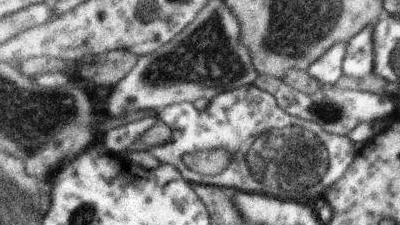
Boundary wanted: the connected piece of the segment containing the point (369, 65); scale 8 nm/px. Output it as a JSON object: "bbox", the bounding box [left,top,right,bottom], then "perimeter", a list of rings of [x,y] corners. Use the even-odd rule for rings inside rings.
{"bbox":[341,25,373,79],"perimeter":[[[370,25],[345,45],[341,75],[350,79],[364,79],[373,71],[373,60],[373,25]]]}

